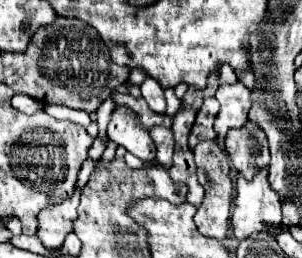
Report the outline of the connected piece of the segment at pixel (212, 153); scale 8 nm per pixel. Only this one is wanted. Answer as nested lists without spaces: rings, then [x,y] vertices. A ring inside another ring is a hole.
[[[205,140],[205,142],[197,144],[193,154],[195,154],[195,164],[197,164],[199,184],[205,188],[205,200],[197,208],[195,224],[197,224],[197,228],[199,228],[199,232],[203,236],[209,236],[209,238],[215,238],[215,240],[223,240],[223,238],[227,238],[227,232],[229,232],[231,194],[233,194],[233,184],[231,184],[231,178],[229,178],[229,172],[231,172],[229,156],[225,156],[223,148],[215,140]]]

